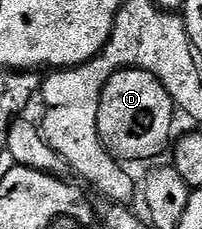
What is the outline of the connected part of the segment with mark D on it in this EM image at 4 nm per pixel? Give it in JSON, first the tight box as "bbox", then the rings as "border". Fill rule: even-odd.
{"bbox":[98,69,176,161],"border":[[[121,69],[108,79],[102,98],[98,100],[98,134],[106,152],[117,157],[119,161],[150,161],[153,157],[160,156],[165,149],[167,152],[172,141],[170,132],[174,129],[174,113],[176,114],[174,101],[151,73],[144,69]]]}

